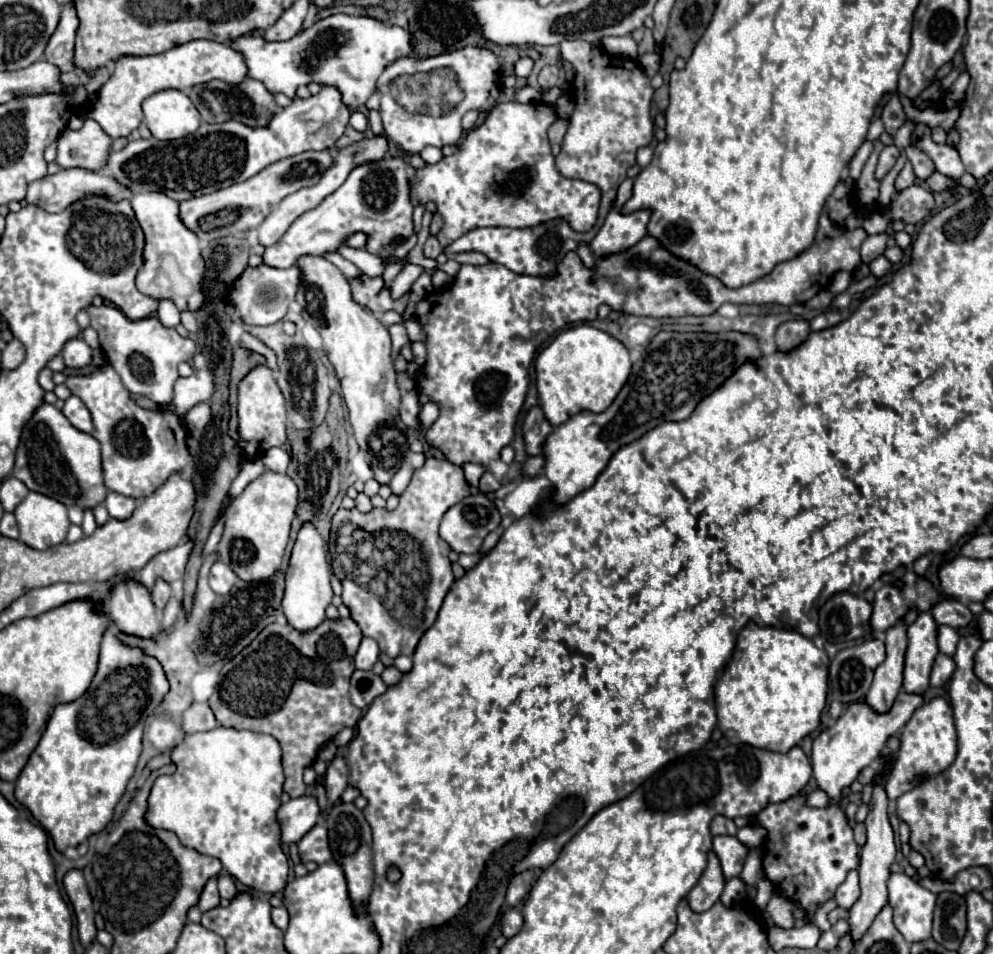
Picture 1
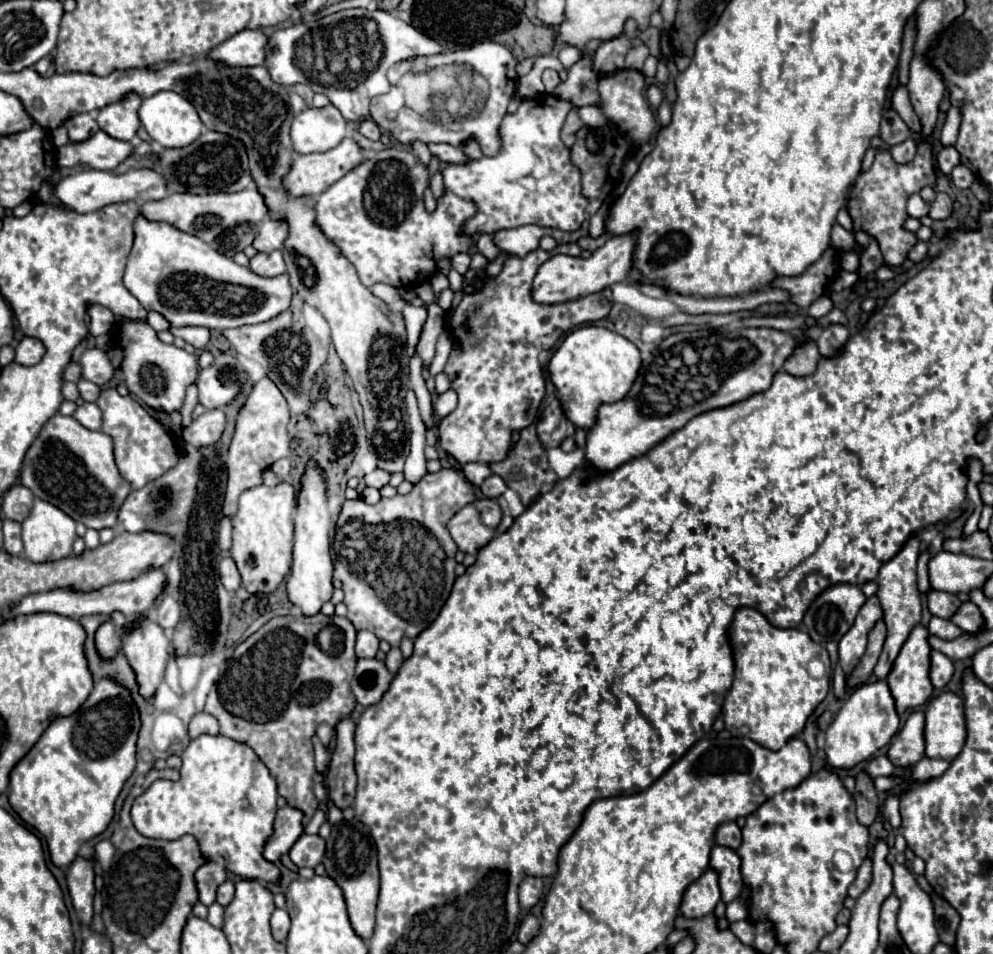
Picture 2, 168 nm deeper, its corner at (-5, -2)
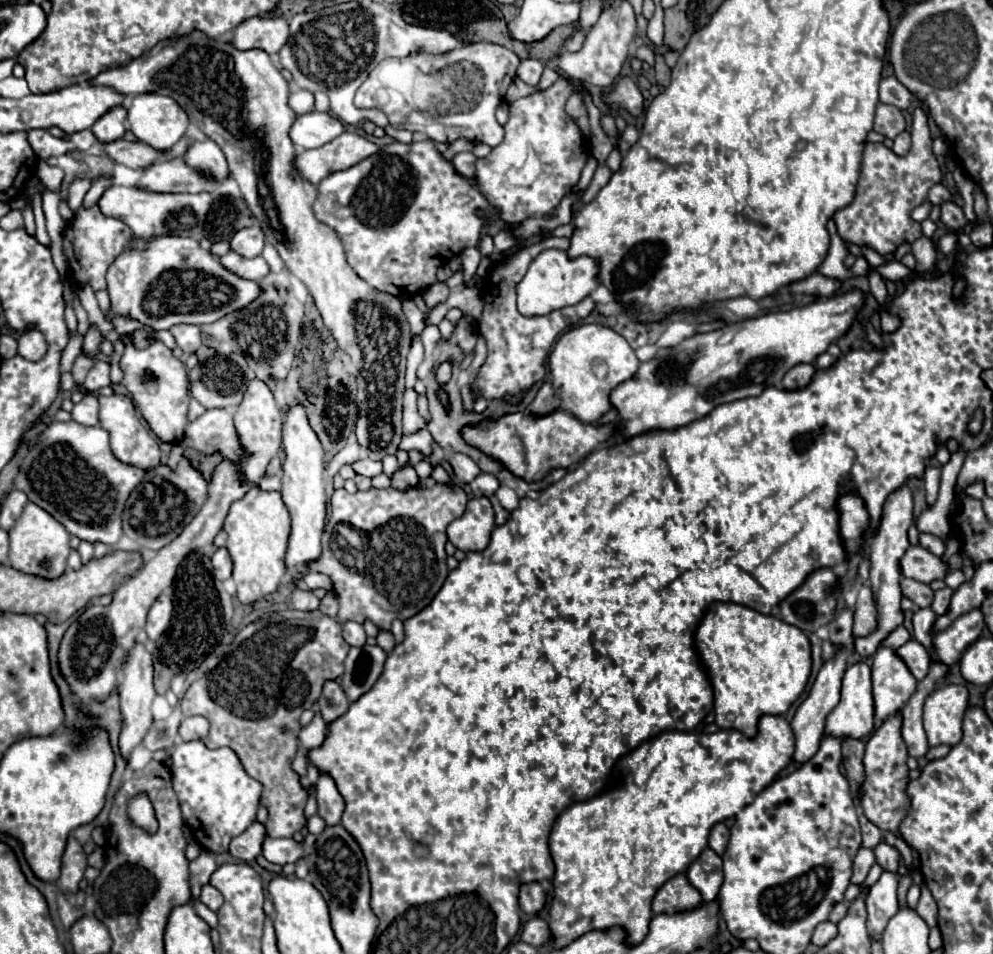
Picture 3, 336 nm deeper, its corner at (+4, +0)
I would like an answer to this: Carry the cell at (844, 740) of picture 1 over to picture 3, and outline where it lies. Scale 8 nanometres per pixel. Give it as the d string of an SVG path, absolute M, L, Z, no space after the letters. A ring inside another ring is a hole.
M866 662L850 664L842 680L842 698L840 704L828 714L824 734L840 740L848 738L868 738L874 732L874 700L872 700L872 680L870 666Z

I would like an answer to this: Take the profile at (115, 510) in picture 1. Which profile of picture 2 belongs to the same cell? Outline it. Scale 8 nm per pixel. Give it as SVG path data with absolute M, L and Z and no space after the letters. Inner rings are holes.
M185 444L181 448L179 464L171 468L171 472L165 472L159 480L153 480L151 484L145 484L141 490L133 490L125 504L119 510L119 524L125 532L155 532L155 534L167 534L173 540L179 540L185 532L191 504L195 502L197 482L201 476L199 464L203 462L203 450L191 448L191 444Z

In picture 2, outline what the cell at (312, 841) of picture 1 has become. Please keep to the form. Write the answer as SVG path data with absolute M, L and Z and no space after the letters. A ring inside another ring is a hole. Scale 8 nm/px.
M301 834L299 840L291 846L289 850L289 858L293 864L297 864L299 868L307 866L307 868L315 868L321 860L323 860L323 852L325 852L325 840L309 834Z

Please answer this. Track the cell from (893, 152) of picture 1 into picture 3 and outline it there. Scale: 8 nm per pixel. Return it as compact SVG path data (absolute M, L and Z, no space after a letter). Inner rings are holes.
M902 132L894 138L894 146L892 146L892 152L898 154L898 156L906 156L910 150L910 132Z

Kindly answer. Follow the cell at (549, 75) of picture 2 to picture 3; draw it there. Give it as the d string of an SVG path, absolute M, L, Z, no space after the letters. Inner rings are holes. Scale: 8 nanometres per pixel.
M526 58L520 62L518 66L518 78L524 80L526 84L530 86L536 86L540 82L540 76L542 76L542 70L544 70L544 62L540 60L534 60L534 58Z

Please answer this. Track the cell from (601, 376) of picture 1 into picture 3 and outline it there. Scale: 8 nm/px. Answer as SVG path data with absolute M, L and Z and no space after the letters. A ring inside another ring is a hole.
M582 324L570 328L558 338L548 358L552 386L560 398L562 410L570 412L584 424L594 424L610 410L610 390L630 380L638 370L638 364L640 360L636 358L626 338L600 324Z

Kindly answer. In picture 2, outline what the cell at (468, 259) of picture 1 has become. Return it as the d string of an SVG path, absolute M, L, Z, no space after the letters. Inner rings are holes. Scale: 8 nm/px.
M481 234L477 240L477 248L479 252L487 258L487 260L495 260L499 256L499 248L493 244L493 234Z

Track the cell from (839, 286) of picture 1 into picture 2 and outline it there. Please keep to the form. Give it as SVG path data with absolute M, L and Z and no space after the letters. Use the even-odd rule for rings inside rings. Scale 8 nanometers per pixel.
M845 252L841 254L841 268L847 272L855 272L859 268L859 256L855 252Z

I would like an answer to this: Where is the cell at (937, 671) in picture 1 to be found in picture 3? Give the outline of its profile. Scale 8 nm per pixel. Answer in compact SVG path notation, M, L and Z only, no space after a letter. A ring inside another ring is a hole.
M916 640L906 642L896 652L906 662L906 666L910 668L914 678L916 680L924 680L924 676L928 674L928 668L930 668L930 652Z

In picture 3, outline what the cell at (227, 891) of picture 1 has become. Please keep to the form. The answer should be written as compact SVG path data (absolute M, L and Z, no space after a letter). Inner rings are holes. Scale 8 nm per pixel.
M206 884L204 888L202 888L202 894L200 894L200 902L204 902L210 910L218 910L220 906L222 906L222 902L224 902L224 898L222 898L222 894L214 888L214 886L210 886L210 884Z

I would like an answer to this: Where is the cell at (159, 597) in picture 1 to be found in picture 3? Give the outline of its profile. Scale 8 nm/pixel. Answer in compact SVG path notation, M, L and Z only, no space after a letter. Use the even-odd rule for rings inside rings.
M160 594L152 604L146 620L146 634L150 640L158 640L172 618L172 600L166 594Z

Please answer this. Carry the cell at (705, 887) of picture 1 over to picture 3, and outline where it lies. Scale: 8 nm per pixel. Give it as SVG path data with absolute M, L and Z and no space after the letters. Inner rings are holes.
M676 874L670 878L654 896L652 910L654 914L676 914L690 912L704 904L700 892L688 882L686 874Z

